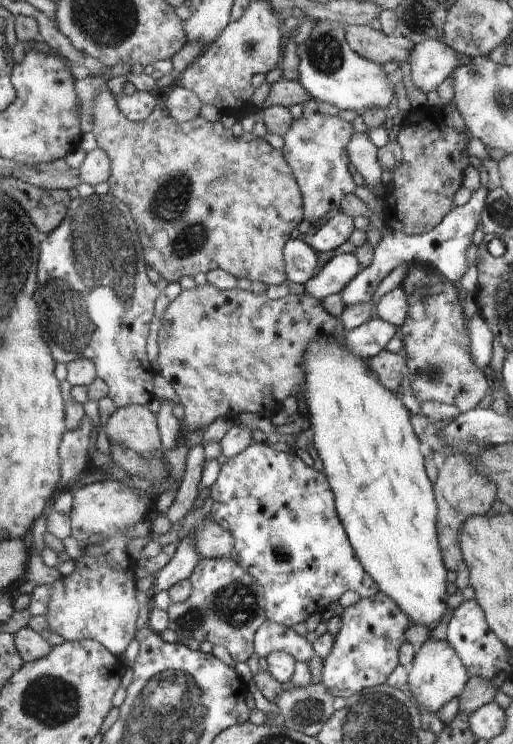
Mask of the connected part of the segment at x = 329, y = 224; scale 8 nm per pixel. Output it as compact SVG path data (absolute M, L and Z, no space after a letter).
M338 210L336 215L332 216L318 232L308 239L308 243L318 254L330 252L330 250L336 250L340 244L344 244L353 232L352 218Z

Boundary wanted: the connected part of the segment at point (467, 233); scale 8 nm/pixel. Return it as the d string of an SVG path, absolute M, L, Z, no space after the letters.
M478 188L473 192L472 198L462 206L454 208L444 219L440 221L432 230L421 235L407 235L398 231L386 232L377 248L374 249L374 260L370 267L358 272L358 274L348 282L348 286L341 292L342 302L344 306L352 306L352 304L364 304L371 302L373 294L378 285L394 268L404 264L429 264L436 268L446 280L460 284L461 278L467 271L468 261L466 258L467 249L473 243L474 232L478 224L480 224L481 212L486 204L486 197L489 193L487 188Z

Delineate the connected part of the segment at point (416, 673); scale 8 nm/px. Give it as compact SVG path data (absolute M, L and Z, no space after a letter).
M428 640L415 651L412 670L406 682L408 686L406 692L422 708L436 714L446 702L459 696L468 679L468 672L464 664L460 662L458 654L452 650L452 646L446 640Z

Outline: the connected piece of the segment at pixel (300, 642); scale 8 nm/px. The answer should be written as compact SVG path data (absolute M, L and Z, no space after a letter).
M268 618L265 620L264 626L257 631L254 645L259 657L266 657L276 651L284 651L293 656L297 662L308 662L312 658L312 654L316 654L312 644L305 637Z

